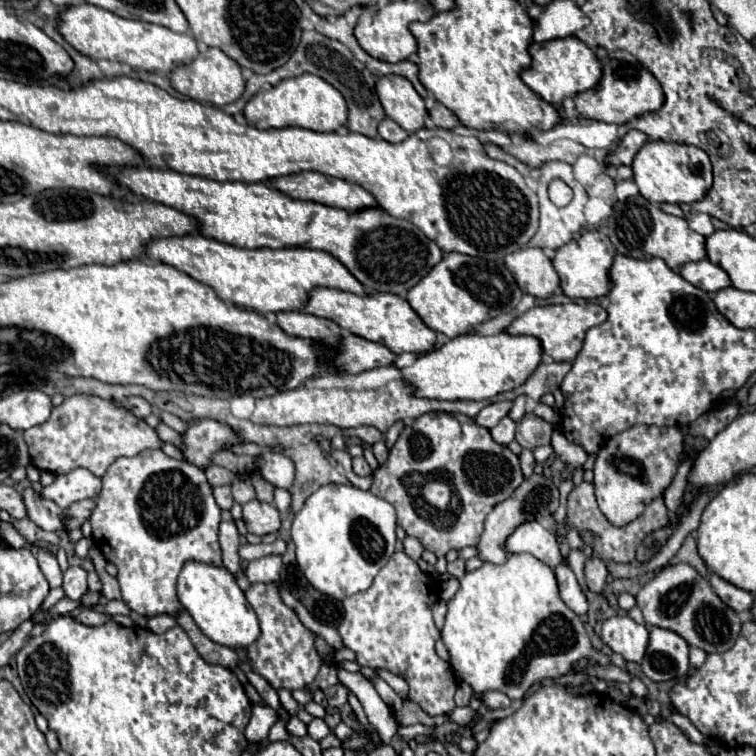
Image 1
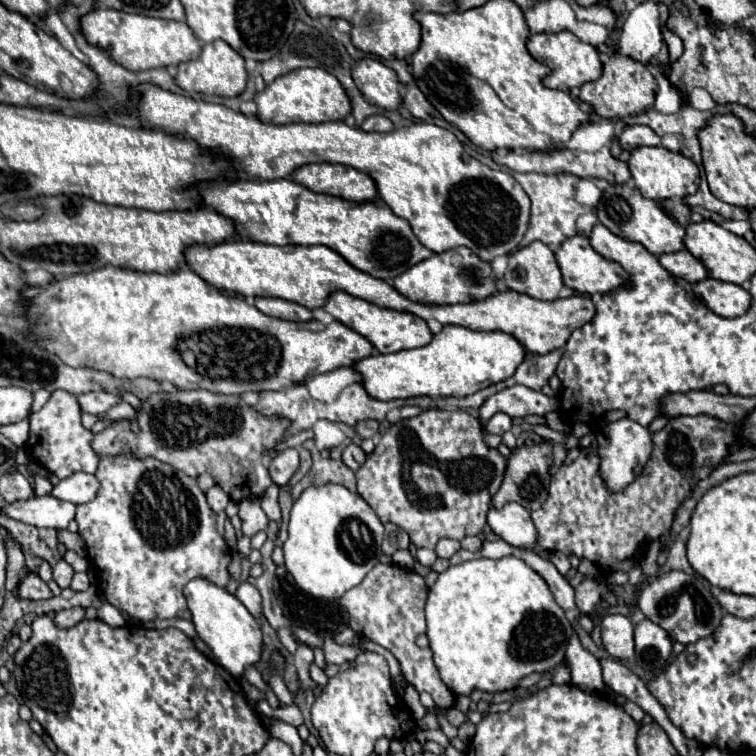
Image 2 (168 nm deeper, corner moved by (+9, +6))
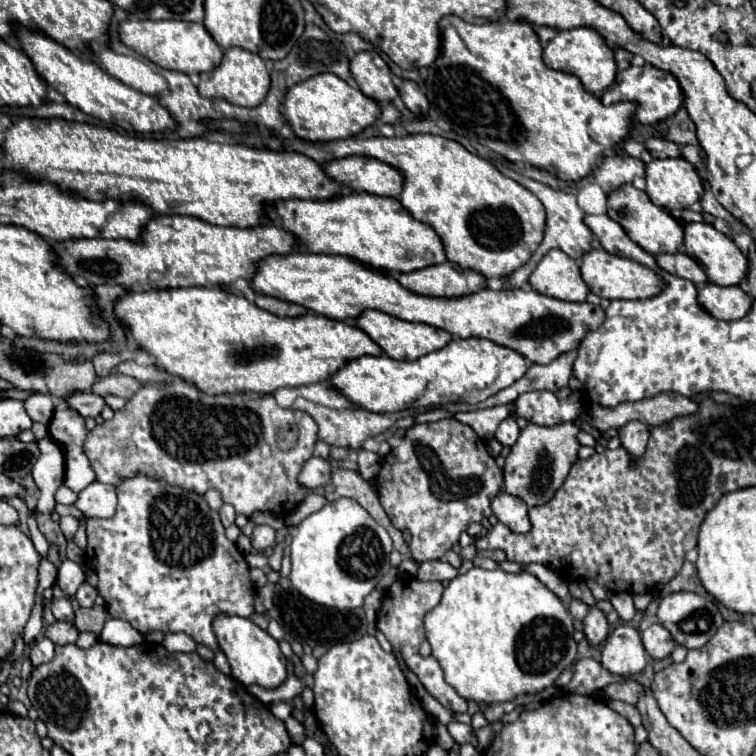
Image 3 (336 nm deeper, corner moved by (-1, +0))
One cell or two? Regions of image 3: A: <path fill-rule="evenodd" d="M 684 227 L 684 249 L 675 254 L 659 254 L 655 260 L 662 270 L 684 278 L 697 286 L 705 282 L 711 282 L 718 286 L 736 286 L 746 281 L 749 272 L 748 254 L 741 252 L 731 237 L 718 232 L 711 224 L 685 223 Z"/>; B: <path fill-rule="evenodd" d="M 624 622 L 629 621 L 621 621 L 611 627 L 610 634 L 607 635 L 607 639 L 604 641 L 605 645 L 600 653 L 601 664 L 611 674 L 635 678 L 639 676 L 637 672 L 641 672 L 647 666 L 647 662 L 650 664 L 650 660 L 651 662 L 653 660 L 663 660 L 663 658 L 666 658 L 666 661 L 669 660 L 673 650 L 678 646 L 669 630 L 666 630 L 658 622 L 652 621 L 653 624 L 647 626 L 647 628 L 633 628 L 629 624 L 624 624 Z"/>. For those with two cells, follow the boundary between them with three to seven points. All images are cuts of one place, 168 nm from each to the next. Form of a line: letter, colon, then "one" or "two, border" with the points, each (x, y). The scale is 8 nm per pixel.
A: two, border (682, 250), (699, 264), (708, 281)
B: two, border (641, 628), (641, 642), (649, 660)

